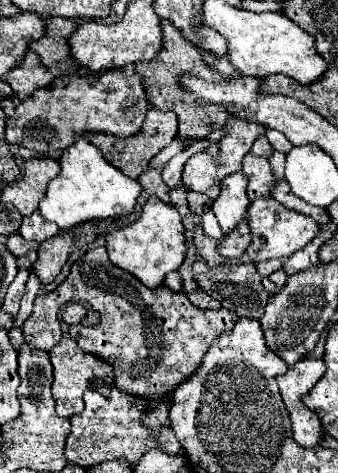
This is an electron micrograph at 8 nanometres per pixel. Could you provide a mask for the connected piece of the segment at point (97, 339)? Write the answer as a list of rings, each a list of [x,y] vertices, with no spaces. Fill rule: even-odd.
[[[104,246],[88,250],[80,260],[72,264],[68,278],[56,290],[40,294],[34,300],[34,312],[24,322],[22,332],[24,340],[32,348],[40,348],[46,352],[52,348],[50,338],[52,344],[58,340],[58,332],[50,330],[48,338],[44,338],[44,306],[50,306],[48,300],[56,300],[56,306],[58,302],[88,302],[92,310],[100,314],[98,324],[80,326],[80,332],[74,338],[84,352],[102,358],[114,368],[116,388],[128,394],[144,394],[146,398],[156,400],[144,420],[150,428],[170,426],[168,404],[164,402],[166,394],[196,372],[210,344],[224,330],[232,330],[238,320],[238,316],[234,312],[228,312],[226,308],[200,310],[190,304],[190,300],[182,292],[174,294],[166,286],[158,286],[154,290],[146,288],[136,276],[114,266],[108,260]],[[68,294],[72,296],[68,298]]]

